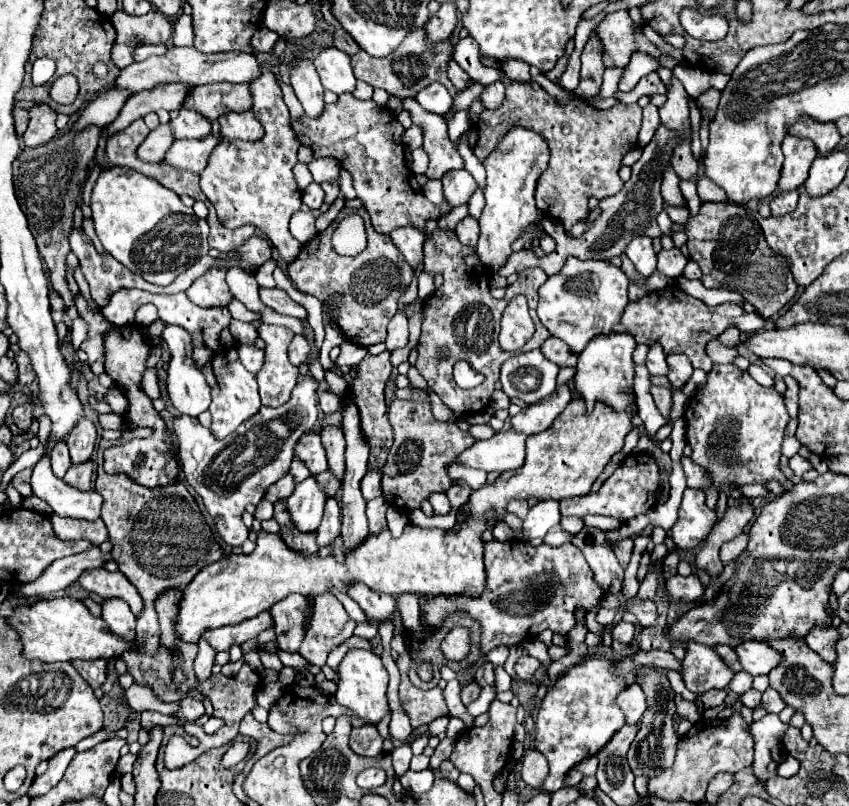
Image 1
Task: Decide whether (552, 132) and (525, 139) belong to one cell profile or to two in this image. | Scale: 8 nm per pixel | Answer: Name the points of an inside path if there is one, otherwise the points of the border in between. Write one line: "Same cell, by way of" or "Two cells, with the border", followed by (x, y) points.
Two cells, with the border (490, 156), (491, 152), (498, 148), (501, 140), (511, 128), (517, 126), (528, 128), (540, 134), (549, 149), (549, 163), (547, 169), (540, 177)

